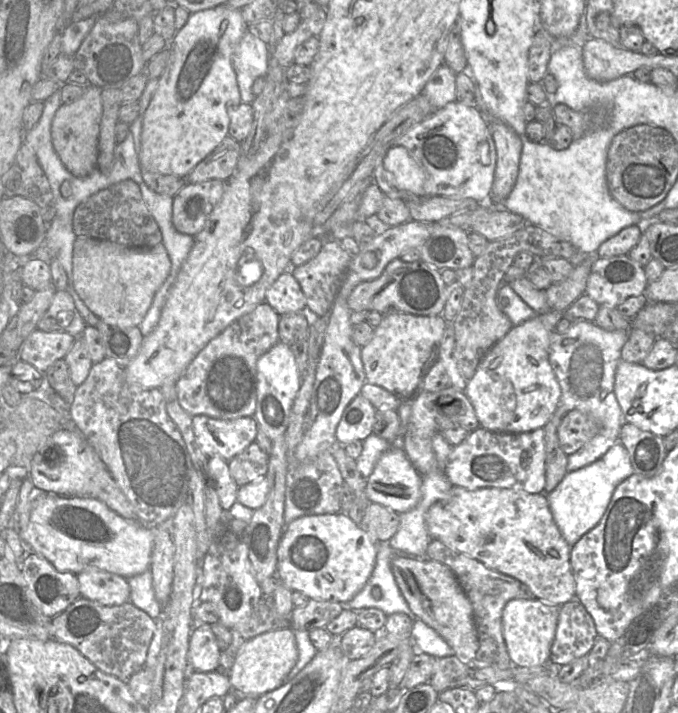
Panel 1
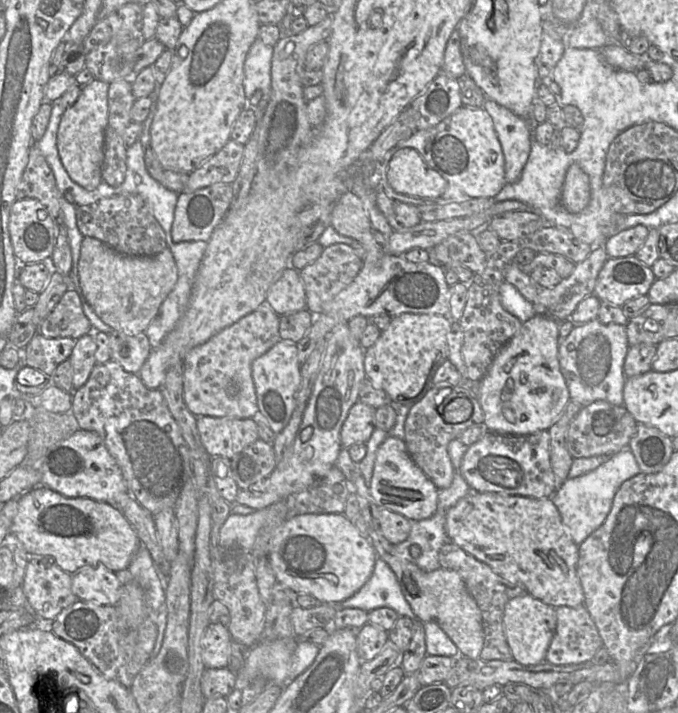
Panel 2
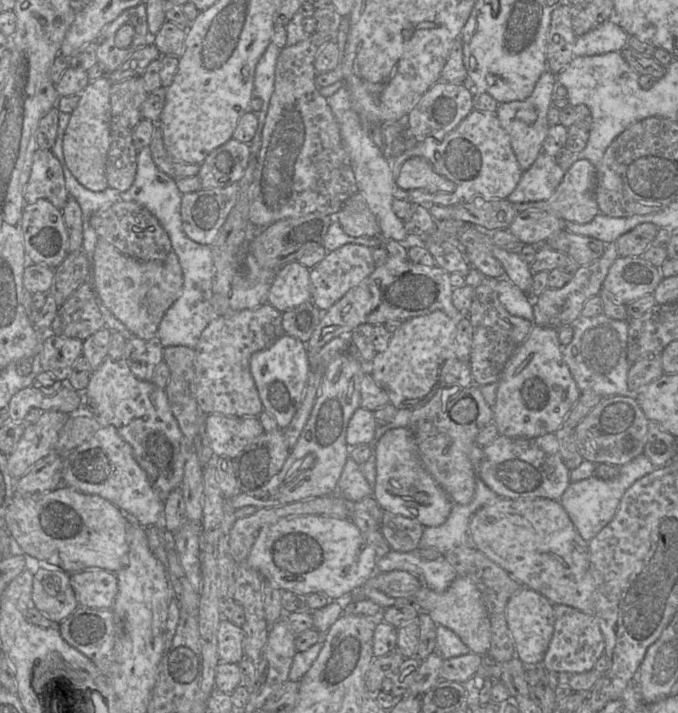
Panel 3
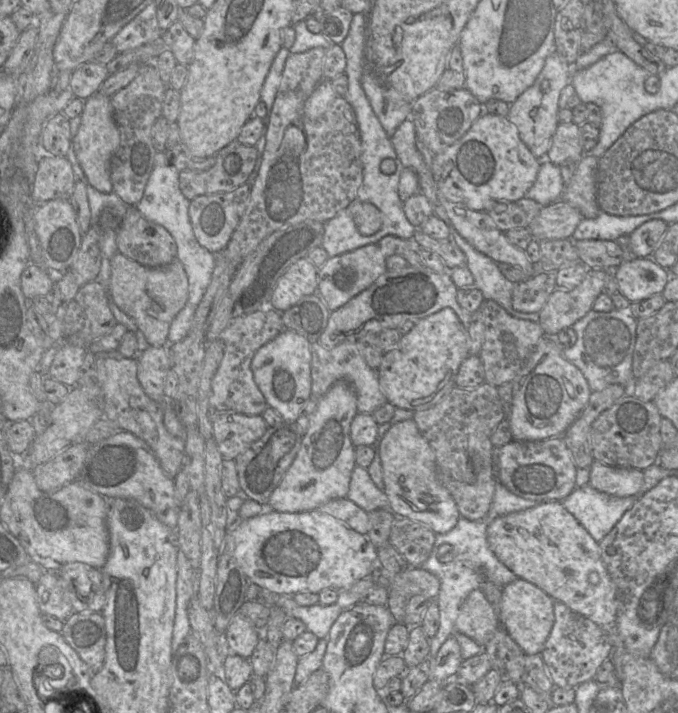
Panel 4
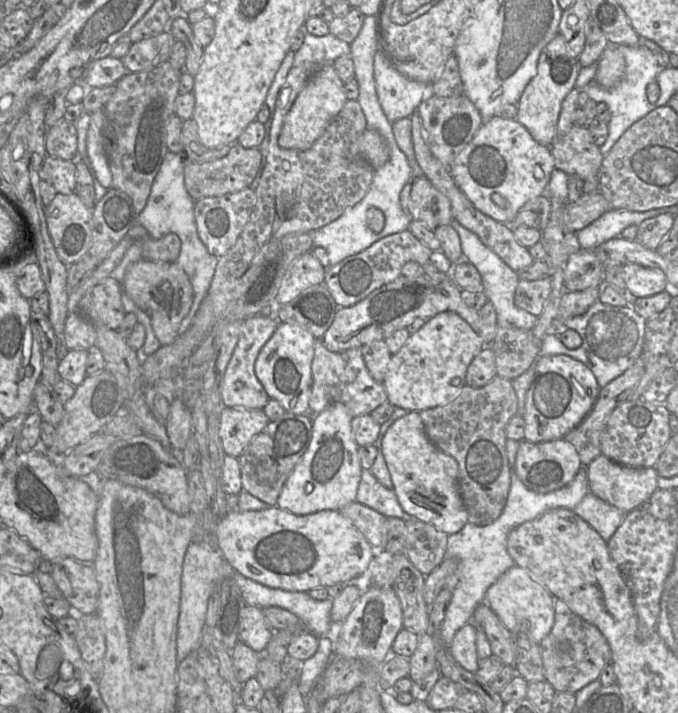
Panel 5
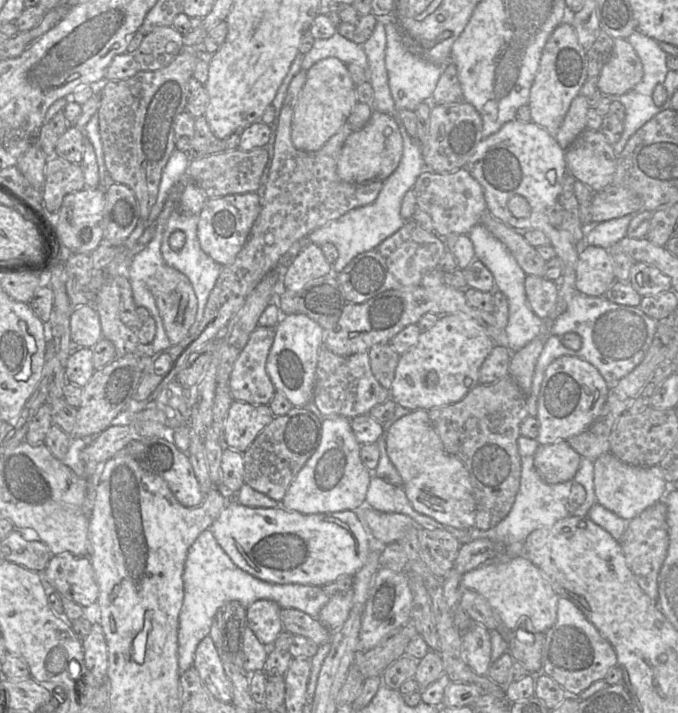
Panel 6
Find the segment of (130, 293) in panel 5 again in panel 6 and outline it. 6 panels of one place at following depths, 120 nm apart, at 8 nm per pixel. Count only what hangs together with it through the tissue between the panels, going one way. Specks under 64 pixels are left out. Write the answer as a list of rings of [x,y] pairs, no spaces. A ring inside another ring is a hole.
[[[164,264],[148,279],[171,345],[180,343],[189,333],[197,313],[197,298],[189,279]]]

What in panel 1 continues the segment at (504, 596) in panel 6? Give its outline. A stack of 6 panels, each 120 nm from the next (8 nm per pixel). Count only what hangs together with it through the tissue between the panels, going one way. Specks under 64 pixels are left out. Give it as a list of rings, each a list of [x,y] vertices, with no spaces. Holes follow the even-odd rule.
[[[513,599],[502,613],[502,633],[511,662],[519,667],[544,666],[549,662],[560,606],[538,599]]]

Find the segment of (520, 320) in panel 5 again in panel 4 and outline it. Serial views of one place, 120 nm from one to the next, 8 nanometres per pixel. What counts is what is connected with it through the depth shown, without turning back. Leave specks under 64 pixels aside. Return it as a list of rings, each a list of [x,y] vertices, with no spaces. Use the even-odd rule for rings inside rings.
[[[435,204],[433,212],[433,215],[445,222],[457,246],[463,251],[466,257],[466,266],[474,277],[473,286],[481,291],[484,299],[497,302],[515,318],[538,322],[539,313],[524,313],[513,308],[512,292],[515,283],[509,281],[501,273],[497,262],[477,251],[457,232],[441,204]]]

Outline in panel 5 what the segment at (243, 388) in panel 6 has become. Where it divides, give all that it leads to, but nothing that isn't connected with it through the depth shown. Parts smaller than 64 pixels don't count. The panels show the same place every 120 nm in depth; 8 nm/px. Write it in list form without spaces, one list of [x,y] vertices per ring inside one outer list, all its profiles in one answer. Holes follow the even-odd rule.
[[[260,314],[247,317],[242,321],[237,345],[227,364],[220,385],[221,401],[224,407],[263,409],[267,404],[270,398],[256,377],[254,365],[261,348],[274,334],[278,325],[277,318]]]

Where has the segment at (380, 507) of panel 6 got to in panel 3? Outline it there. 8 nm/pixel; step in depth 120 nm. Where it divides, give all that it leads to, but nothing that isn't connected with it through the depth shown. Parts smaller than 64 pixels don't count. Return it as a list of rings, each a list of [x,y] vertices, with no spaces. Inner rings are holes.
[[[349,455],[338,481],[337,492],[353,503],[365,497],[373,496],[374,487],[366,480],[362,466]]]

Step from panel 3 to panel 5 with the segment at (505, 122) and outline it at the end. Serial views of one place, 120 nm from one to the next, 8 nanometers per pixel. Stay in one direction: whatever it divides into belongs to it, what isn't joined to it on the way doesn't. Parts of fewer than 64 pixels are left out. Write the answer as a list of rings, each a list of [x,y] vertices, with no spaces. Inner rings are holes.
[[[560,33],[542,50],[538,61],[537,74],[528,83],[516,104],[516,120],[527,129],[532,138],[539,144],[550,147],[557,138],[557,123],[562,102],[576,86],[581,67],[578,58],[571,54],[564,37]]]

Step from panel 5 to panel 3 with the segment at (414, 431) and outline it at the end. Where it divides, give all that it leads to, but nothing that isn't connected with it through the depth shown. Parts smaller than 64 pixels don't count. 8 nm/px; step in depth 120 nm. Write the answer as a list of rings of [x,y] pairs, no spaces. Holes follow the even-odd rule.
[[[408,427],[387,431],[376,450],[376,484],[373,497],[385,512],[415,519],[424,527],[440,526],[450,515],[453,502],[423,466]]]

